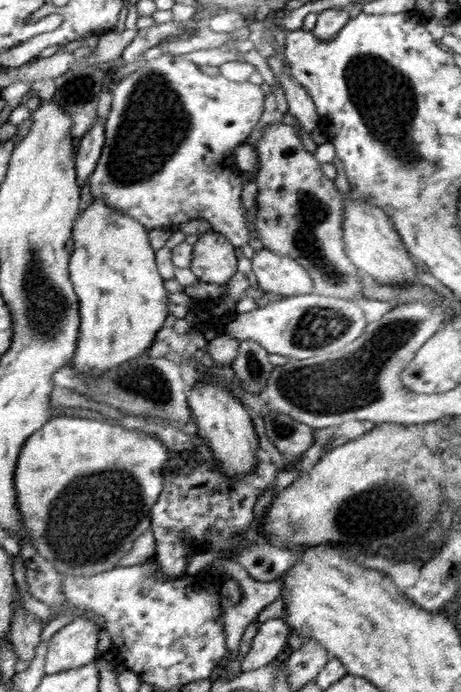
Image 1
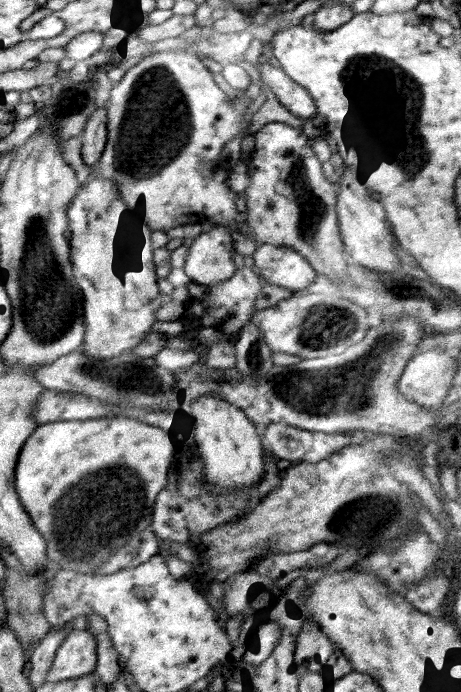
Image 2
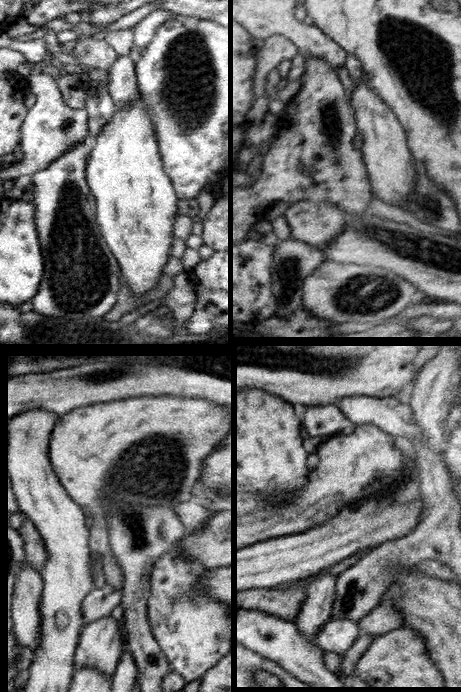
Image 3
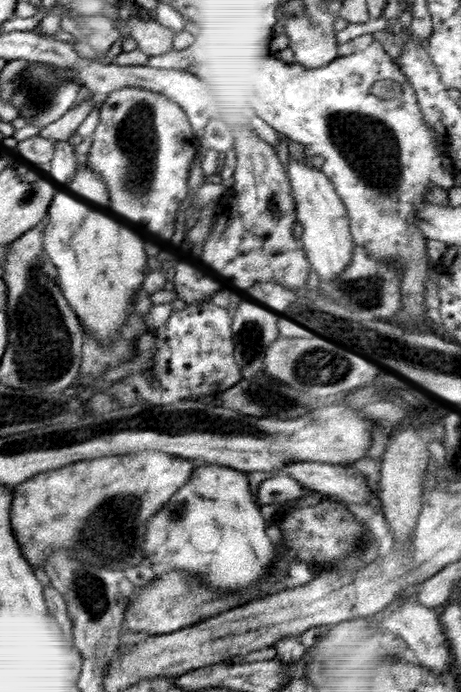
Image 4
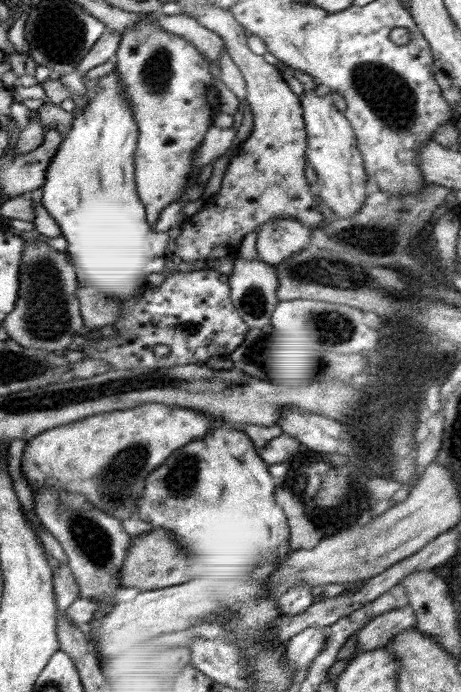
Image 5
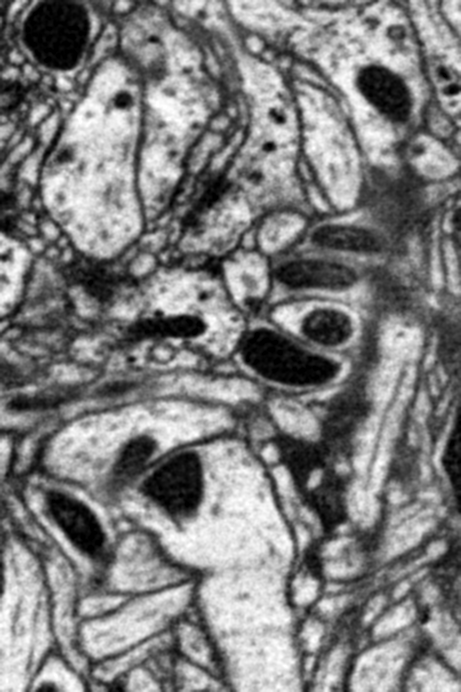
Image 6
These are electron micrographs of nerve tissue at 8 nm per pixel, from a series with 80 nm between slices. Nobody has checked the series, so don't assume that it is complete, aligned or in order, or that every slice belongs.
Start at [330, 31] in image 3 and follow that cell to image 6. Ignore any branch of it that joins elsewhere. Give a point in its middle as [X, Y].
[383, 79]

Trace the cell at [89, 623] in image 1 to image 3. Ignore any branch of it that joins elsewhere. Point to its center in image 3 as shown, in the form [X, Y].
[100, 643]

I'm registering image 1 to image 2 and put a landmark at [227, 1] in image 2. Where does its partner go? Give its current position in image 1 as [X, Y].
[227, 0]

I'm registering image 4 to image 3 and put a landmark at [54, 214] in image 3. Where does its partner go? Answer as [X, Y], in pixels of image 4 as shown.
[15, 288]

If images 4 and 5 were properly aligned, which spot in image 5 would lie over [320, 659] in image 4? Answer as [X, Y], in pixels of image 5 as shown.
[324, 619]

